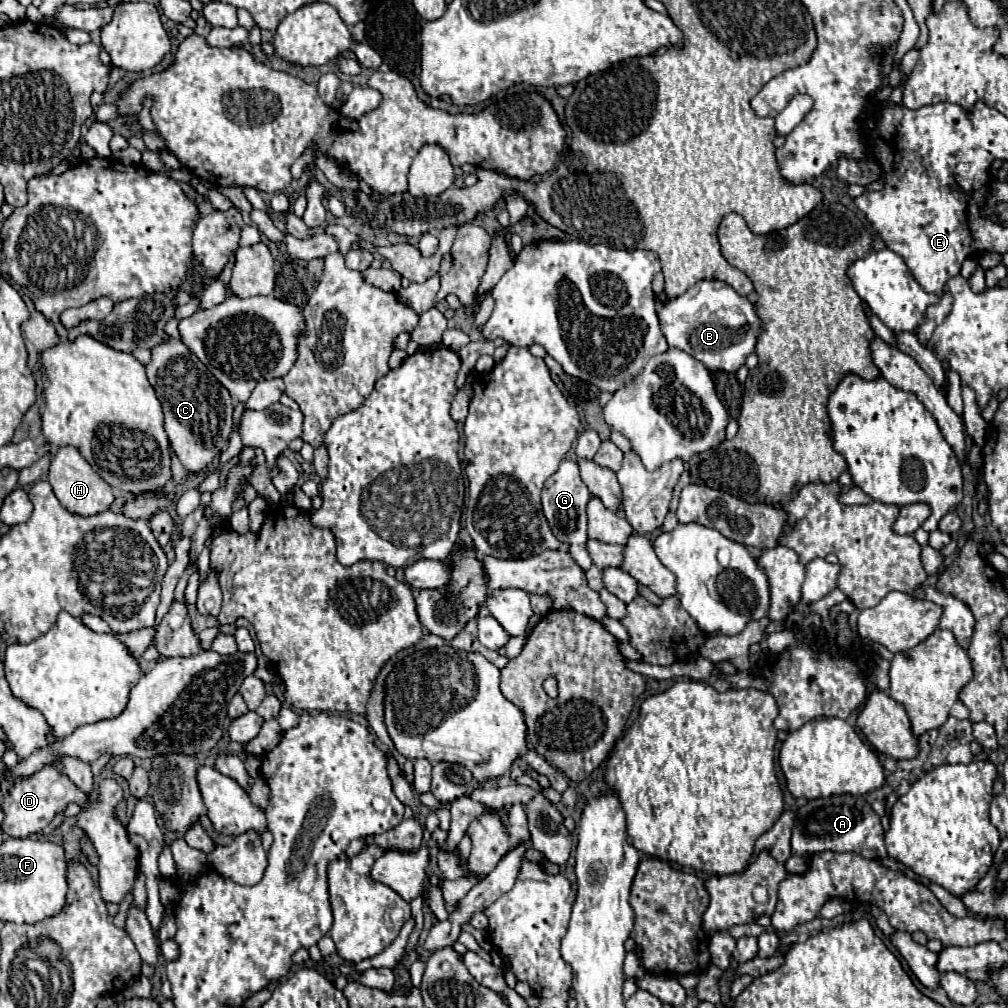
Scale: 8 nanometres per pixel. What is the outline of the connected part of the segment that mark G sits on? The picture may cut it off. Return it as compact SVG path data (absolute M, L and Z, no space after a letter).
M563 460L559 464L559 470L545 482L543 496L541 496L543 512L545 512L545 518L547 518L553 534L563 544L569 546L569 554L575 558L575 562L583 570L589 570L593 566L593 560L585 550L585 542L587 542L587 514L585 514L585 508L587 508L589 498L591 498L591 494L589 494L585 482L581 480L577 462L573 462L573 460Z

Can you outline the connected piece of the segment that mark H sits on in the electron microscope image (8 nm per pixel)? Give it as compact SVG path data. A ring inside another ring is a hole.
M73 446L59 448L59 452L51 458L51 468L49 468L49 484L59 498L59 502L73 514L77 516L95 516L99 512L109 510L109 506L115 500L113 488L95 474L95 470L85 462L85 458L75 450Z

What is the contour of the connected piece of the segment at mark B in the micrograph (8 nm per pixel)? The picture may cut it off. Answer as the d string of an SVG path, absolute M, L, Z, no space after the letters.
M719 280L697 282L683 296L669 300L659 312L659 322L669 346L687 352L715 372L737 372L755 350L763 330L755 306L745 296L737 294L733 286Z

